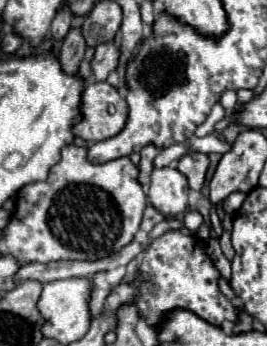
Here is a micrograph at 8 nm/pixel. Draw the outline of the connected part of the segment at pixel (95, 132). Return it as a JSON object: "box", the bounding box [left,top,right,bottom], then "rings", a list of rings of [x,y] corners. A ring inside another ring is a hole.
{"box":[72,83,128,141],"rings":[[[88,83],[82,93],[82,121],[72,131],[84,141],[104,141],[118,135],[126,119],[128,105],[110,83]]]}

